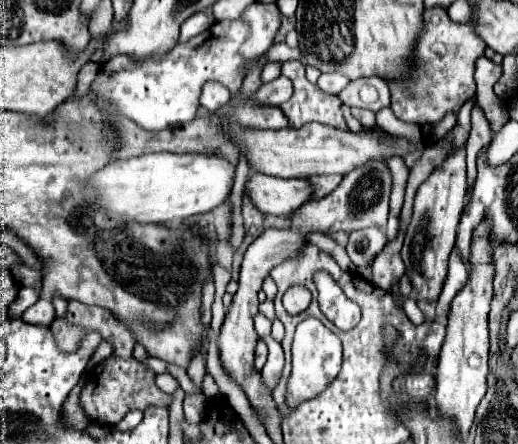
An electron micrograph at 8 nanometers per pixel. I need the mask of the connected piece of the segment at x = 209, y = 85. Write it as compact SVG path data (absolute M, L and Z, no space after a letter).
M206 81L204 83L202 95L200 95L200 105L204 105L206 109L216 111L222 105L226 105L228 99L230 99L230 91L224 85L220 85L216 81Z

